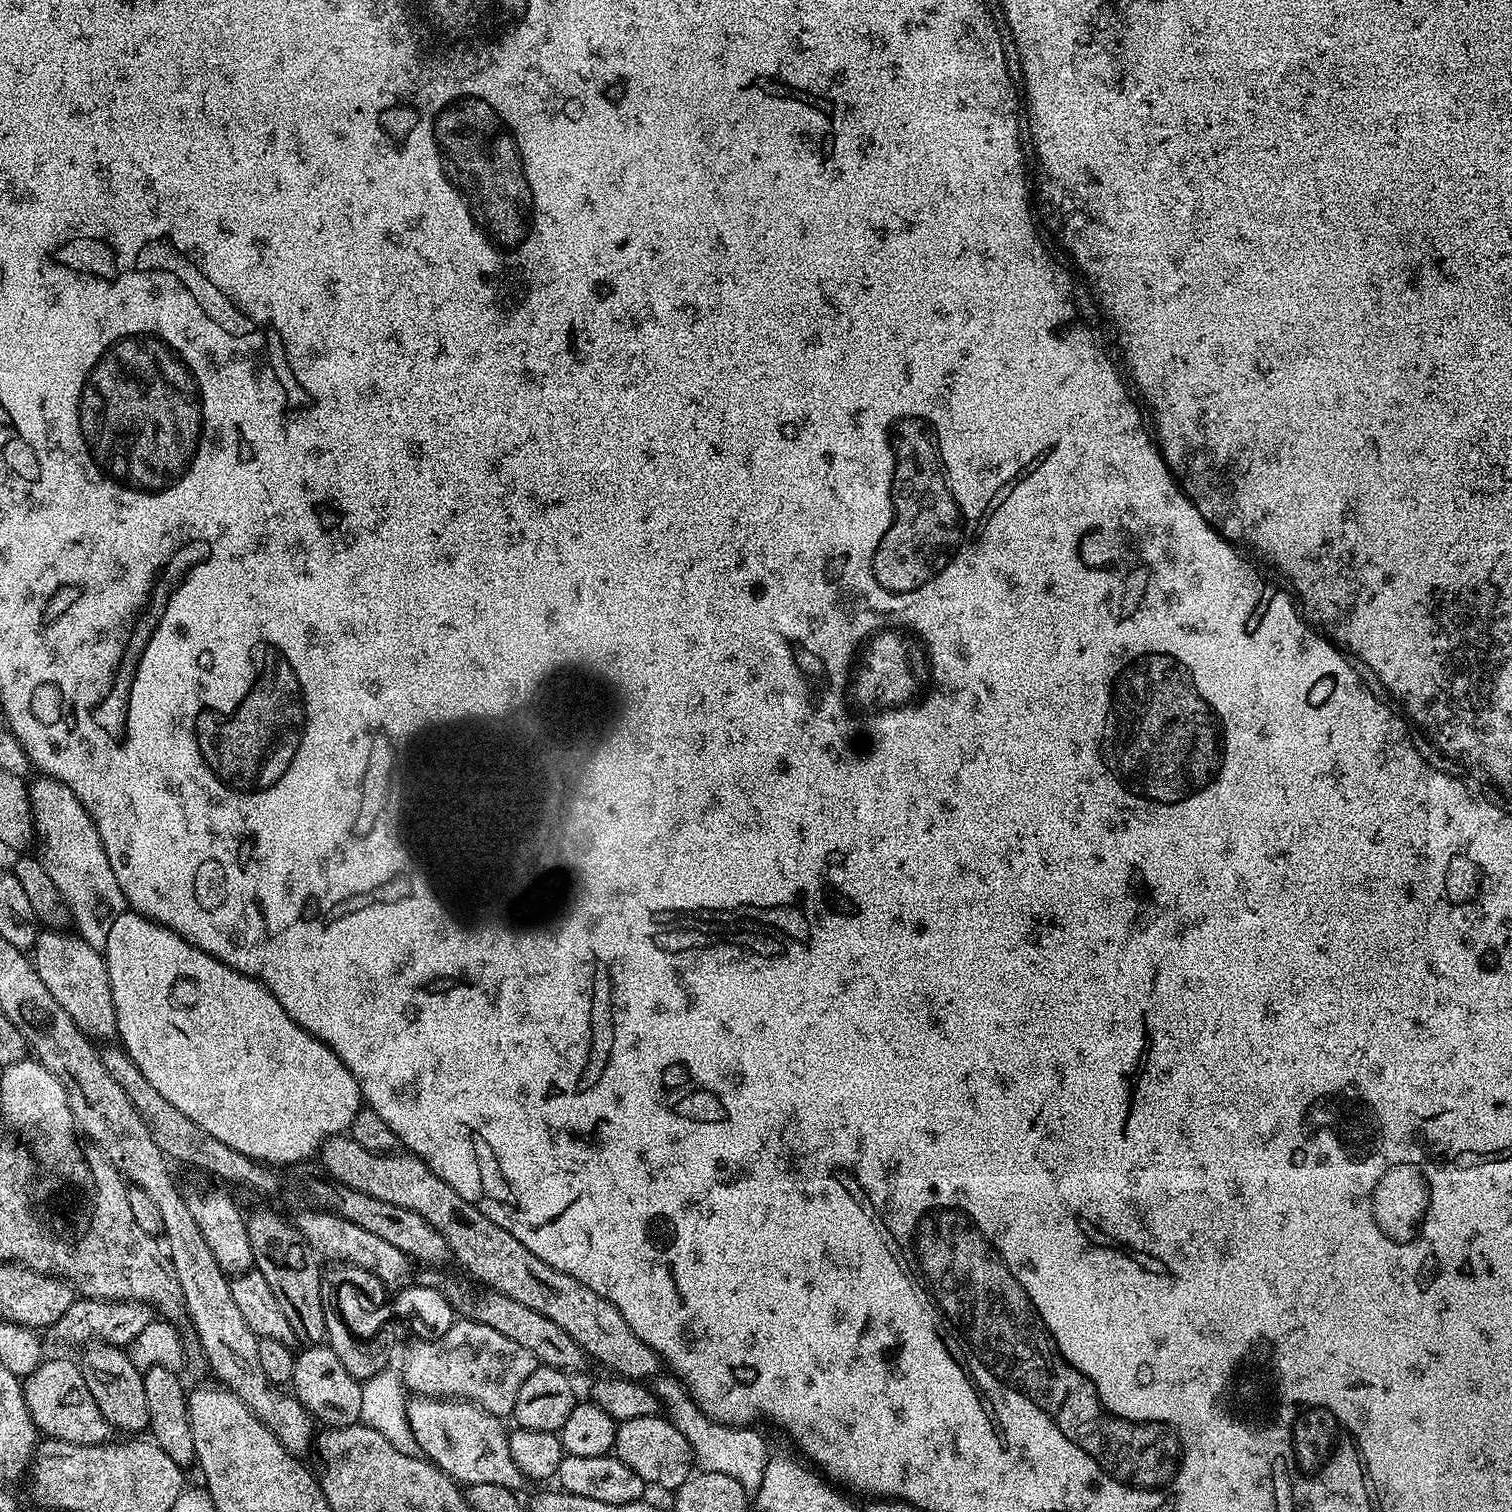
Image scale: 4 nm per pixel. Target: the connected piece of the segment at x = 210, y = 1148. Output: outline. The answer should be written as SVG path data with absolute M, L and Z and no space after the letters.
M115 1047L103 1049L100 1058L102 1066L106 1066L106 1074L110 1074L110 1078L114 1078L118 1086L122 1086L134 1110L142 1118L142 1122L146 1122L146 1130L150 1130L150 1138L154 1138L158 1150L162 1150L166 1158L194 1166L234 1184L246 1184L264 1194L274 1194L279 1190L280 1178L273 1167L254 1161L246 1155L239 1154L236 1150L228 1152L228 1146L224 1142L218 1142L214 1134L206 1134L206 1130L202 1130L194 1121L186 1118L186 1114L182 1114L178 1106L170 1106L170 1102L166 1102L166 1098L162 1098L162 1094L158 1094L158 1090L154 1090L150 1082L146 1082L146 1074L138 1070L138 1066L123 1047Z

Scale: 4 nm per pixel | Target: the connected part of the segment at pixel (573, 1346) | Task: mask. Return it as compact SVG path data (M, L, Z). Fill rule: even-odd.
M489 1291L487 1295L488 1304L477 1303L474 1319L480 1324L488 1324L490 1330L498 1330L498 1334L506 1334L506 1338L518 1342L518 1346L523 1346L525 1350L530 1350L530 1354L534 1354L534 1358L543 1367L577 1374L576 1372L582 1371L587 1364L590 1364L588 1353L581 1344L574 1342L574 1338L570 1338L570 1334L566 1334L566 1330L562 1330L562 1326L557 1326L554 1322L550 1322L550 1318L538 1314L538 1310L530 1310L530 1306L514 1302L514 1298L506 1294Z

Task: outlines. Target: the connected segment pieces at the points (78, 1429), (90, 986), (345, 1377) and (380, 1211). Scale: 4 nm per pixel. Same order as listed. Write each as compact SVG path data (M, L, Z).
M41 1359L29 1376L23 1377L24 1405L34 1422L37 1433L71 1444L103 1444L114 1429L106 1422L94 1394L86 1390L86 1381L80 1373L79 1363L68 1360Z
M44 930L36 939L36 947L31 949L32 967L36 969L38 978L50 990L50 998L70 1014L70 1018L80 1027L81 1032L93 1042L113 1039L116 1036L116 1015L114 1014L114 998L108 977L108 962L97 949L90 947L81 936L68 930Z
M304 1346L296 1352L290 1392L309 1416L319 1423L321 1420L321 1425L345 1428L361 1423L362 1383L350 1378L349 1372L342 1366L342 1361L335 1356L334 1350L327 1346Z
M331 1178L316 1180L312 1184L312 1196L317 1200L319 1207L327 1212L335 1213L354 1226L362 1226L362 1230L370 1230L370 1234L378 1234L390 1242L390 1246L398 1246L408 1255L408 1259L420 1266L444 1266L449 1263L450 1253L446 1238L422 1218L422 1214L414 1214L414 1210L406 1210L402 1206L390 1206L390 1202L382 1202L378 1198L370 1198L370 1194L362 1194L350 1186L340 1184Z

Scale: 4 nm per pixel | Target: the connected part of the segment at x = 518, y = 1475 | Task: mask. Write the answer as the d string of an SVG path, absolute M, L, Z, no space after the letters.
M413 1395L407 1406L417 1449L453 1480L464 1486L494 1482L494 1486L513 1490L525 1483L526 1477L514 1466L514 1458L510 1458L508 1432L497 1417L466 1400L452 1398Z

